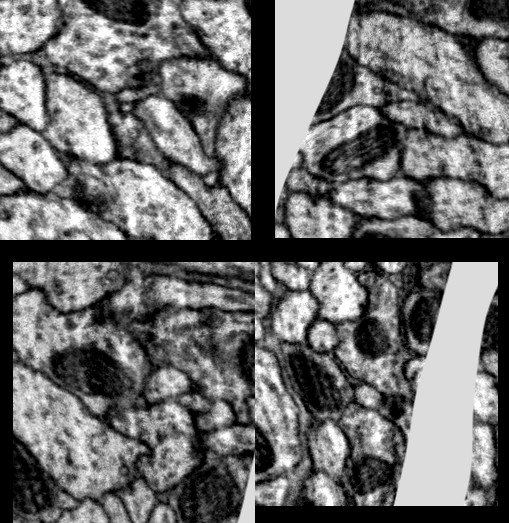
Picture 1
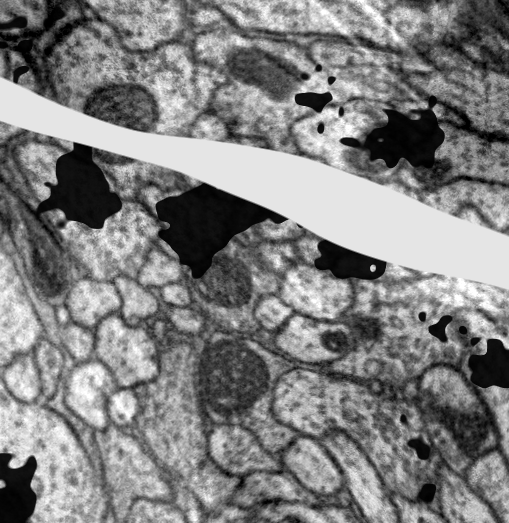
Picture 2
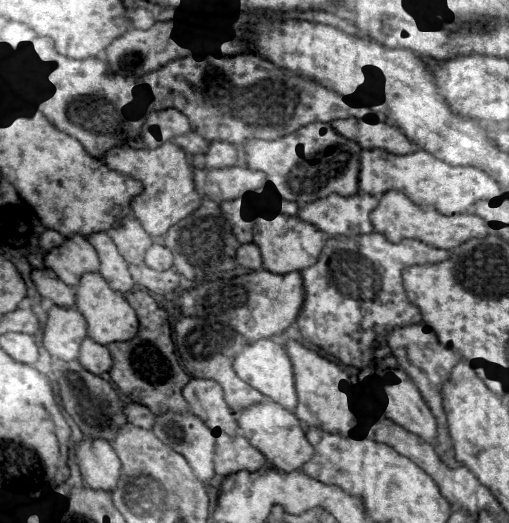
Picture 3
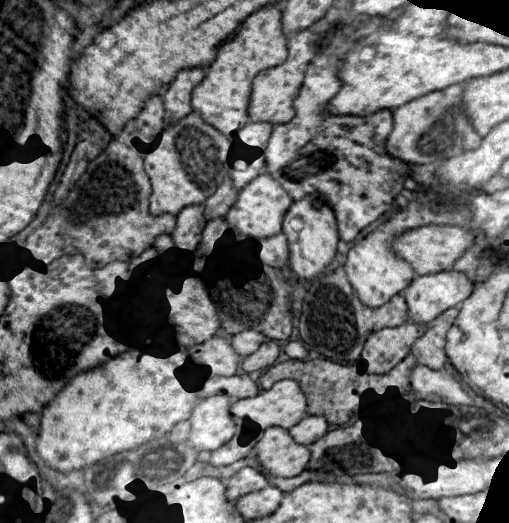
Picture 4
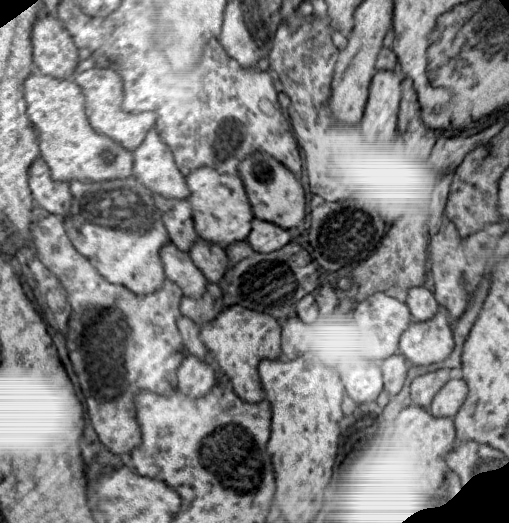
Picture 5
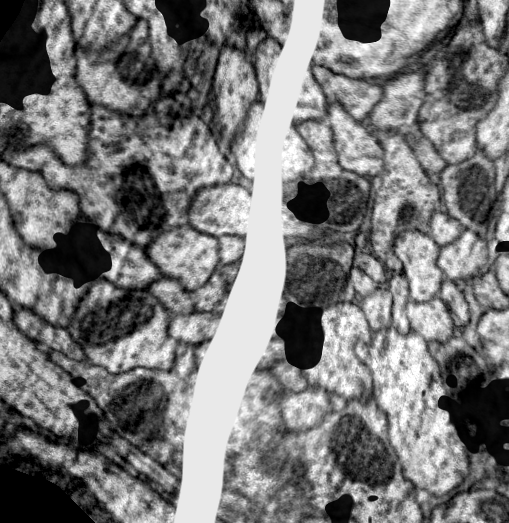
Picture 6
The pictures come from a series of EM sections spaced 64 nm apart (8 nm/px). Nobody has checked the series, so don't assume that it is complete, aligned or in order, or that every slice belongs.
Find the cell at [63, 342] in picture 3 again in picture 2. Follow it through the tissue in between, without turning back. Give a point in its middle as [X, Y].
[88, 387]

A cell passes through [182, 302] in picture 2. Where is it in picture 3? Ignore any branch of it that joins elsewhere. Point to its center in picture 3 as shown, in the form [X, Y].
[159, 257]

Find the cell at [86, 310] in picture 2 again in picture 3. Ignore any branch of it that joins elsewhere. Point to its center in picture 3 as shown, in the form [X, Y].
[76, 256]

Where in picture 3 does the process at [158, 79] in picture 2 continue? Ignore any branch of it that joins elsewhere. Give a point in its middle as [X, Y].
[82, 100]

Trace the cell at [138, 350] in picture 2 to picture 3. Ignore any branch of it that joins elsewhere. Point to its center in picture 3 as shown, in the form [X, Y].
[109, 319]

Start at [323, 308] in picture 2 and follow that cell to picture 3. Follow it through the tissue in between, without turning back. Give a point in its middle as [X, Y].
[287, 244]

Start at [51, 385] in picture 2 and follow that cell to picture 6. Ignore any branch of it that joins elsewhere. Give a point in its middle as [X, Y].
[487, 290]

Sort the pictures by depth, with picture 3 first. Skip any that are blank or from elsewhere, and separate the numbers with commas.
3, 1, 6, 4, 5, 2

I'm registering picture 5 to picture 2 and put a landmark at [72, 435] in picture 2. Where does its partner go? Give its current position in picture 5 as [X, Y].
[472, 326]

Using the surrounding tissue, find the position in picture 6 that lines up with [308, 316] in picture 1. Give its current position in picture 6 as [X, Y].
[453, 258]

